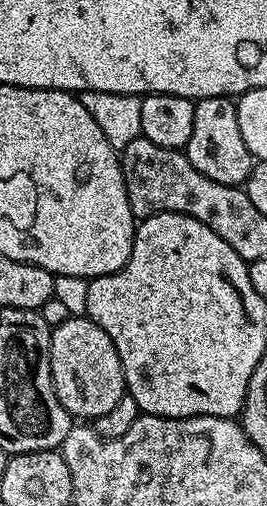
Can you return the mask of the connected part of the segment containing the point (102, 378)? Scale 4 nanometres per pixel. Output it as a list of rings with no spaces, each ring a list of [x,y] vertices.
[[[71,316],[64,322],[53,325],[50,330],[50,373],[52,374],[52,386],[56,390],[56,398],[60,406],[72,418],[82,422],[92,422],[100,418],[100,414],[108,414],[108,410],[114,409],[116,402],[120,402],[122,396],[127,395],[126,379],[120,362],[120,354],[116,354],[116,346],[100,326],[91,320],[89,316]]]

